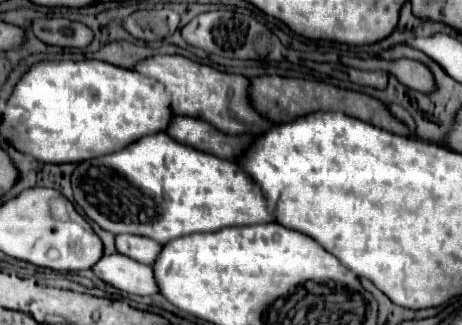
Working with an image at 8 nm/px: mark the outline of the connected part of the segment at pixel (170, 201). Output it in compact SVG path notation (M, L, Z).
M146 135L126 149L82 161L72 173L74 199L102 229L114 235L142 235L160 245L192 233L224 227L274 223L268 201L238 165L182 145L170 135Z

